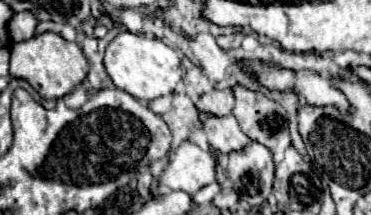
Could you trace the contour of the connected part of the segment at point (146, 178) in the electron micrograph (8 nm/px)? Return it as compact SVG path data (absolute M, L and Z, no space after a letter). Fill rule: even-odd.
M145 172L139 176L137 180L137 191L145 199L151 198L150 187L153 181L153 176L150 172Z

